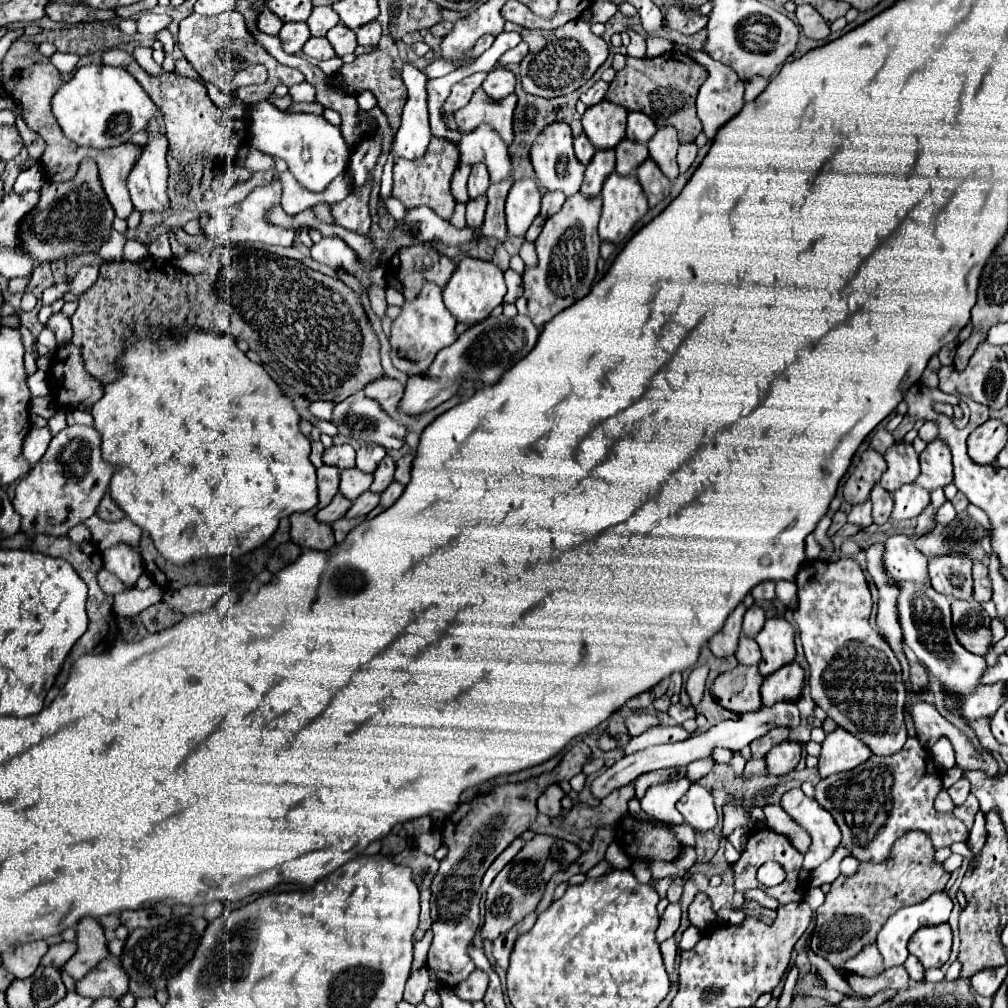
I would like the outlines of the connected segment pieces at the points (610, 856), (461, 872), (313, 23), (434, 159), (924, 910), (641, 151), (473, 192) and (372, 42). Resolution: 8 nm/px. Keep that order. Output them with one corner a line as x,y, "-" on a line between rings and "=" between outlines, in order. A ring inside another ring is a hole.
612,843
612,845
606,849
604,861
606,861
612,869
628,869
630,863
632,863
630,857
626,857
626,853
622,851
622,847
618,847
618,843
=
578,741
566,751
560,763
550,771
538,777
532,777
522,783
504,783
498,785
490,793
478,795
474,801
460,805
448,819
444,821
444,839
442,843
448,847
448,855
440,861
440,869
432,881
432,943
428,949
428,965
438,973
438,979
444,987
456,987
464,981
476,967
468,957
468,947
472,943
474,933
480,923
480,881
492,861
530,825
534,823
538,809
536,799
546,791
548,785
570,781
574,775
582,771
582,765
592,757
592,751
586,743
=
314,7
312,15
308,17
306,23
314,37
324,37
328,33
328,29
338,25
338,21
340,21
340,17
332,7
=
432,137
432,143
428,145
428,151
424,153
422,159
414,159
414,161
396,159
394,161
394,191
392,191
392,195
406,209
426,205
440,217
448,219
456,207
456,201
450,193
450,179
452,179
452,173
458,167
458,163
460,163
458,147
454,143
450,143
448,139
=
944,891
932,893
926,901
910,905
894,913
882,931
878,933
878,949
882,955
882,971
904,965
908,959
906,943
908,939
926,925
940,925
946,923
952,911
952,901
=
624,139
616,147
616,173
618,175
630,175
642,161
648,159
648,147
=
478,163
472,167
472,173
470,173
470,179
468,179
468,195
470,199
478,197
478,195
484,195
490,187
490,175
488,175
488,169
486,165
=
372,21
372,23
366,23
362,27
356,29
356,37
358,37
358,45
360,47
376,47
378,41
380,41
380,23
378,21

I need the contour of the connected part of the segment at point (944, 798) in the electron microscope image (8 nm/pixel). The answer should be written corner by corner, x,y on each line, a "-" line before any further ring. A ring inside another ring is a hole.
942,789
942,793
938,793
936,801
934,801
934,807
940,811
940,813
950,813
954,811
954,803
950,799
950,795
946,793
946,789

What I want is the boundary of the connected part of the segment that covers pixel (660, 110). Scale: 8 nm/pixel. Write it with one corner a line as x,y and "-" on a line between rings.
672,49
654,59
626,57
626,67
616,73
606,101
622,105
628,111
640,111
654,119
658,127
672,125
678,131
680,143
692,143
702,131
702,123
696,115
696,95
700,85
706,81
708,71
688,55

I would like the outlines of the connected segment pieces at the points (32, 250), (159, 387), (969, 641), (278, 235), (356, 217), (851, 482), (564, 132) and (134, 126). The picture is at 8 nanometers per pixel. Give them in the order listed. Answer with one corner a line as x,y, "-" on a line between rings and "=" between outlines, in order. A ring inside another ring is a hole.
84,159
72,181
44,183
40,189
40,203
32,209
20,225
22,247
34,263
50,263
56,259
94,253
110,237
114,211
100,185
98,167
94,159
=
158,329
152,333
152,337
144,339
130,339
128,347
122,353
120,359
122,375
112,381
104,383
104,395
98,403
92,407
92,417
96,421
96,431
102,437
100,449
102,457
116,465
118,469
112,475
110,481
110,495
114,503
154,541
156,549
174,565
184,565
194,559
206,559
206,557
220,557
220,555
246,555
258,547
262,547
278,529
278,521
282,517
290,517
296,511
308,511
316,507
318,495
316,495
316,469
310,463
310,439
302,435
300,431
300,415
296,413
292,399
282,395
280,387
274,383
274,379
254,361
250,361
236,343
218,333
190,329
182,337
178,337
172,331
=
952,601
952,621
958,643
974,655
984,655
990,647
990,617
984,609
974,609
970,601
=
274,179
272,183
254,189
244,201
227,209
231,244
254,244
257,242
269,245
290,247
294,241
294,229
274,227
264,221
266,211
272,205
278,205
282,197
282,183
-
233,230
233,243
232,243
=
362,185
358,189
350,189
348,197
340,203
332,205
332,217
336,225
342,225
348,231
366,235
370,229
370,185
=
866,449
860,455
860,461
858,461
856,469
852,471
852,475
846,479
846,483
842,487
844,499
850,505
864,503
870,495
870,489
880,481
884,471
886,471
884,457
874,449
=
554,121
542,131
542,137
538,137
538,141
534,141
530,149
530,161
536,171
536,179
544,189
562,191
566,197
580,191
582,177
584,177
584,165
578,163
578,159
574,157
572,129
564,121
=
92,63
78,67
74,77
54,93
52,115
70,141
94,149
122,145
130,139
132,133
146,129
152,117
162,119
158,107
126,69

